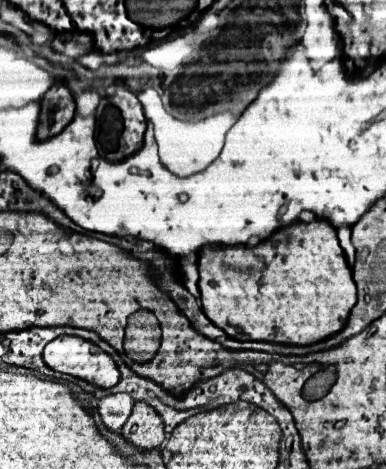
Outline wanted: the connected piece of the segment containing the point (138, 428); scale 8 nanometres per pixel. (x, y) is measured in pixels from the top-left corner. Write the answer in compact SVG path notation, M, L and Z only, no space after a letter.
M136 402L130 418L122 426L122 436L144 450L158 448L166 436L164 422L154 408L148 408L144 402Z

